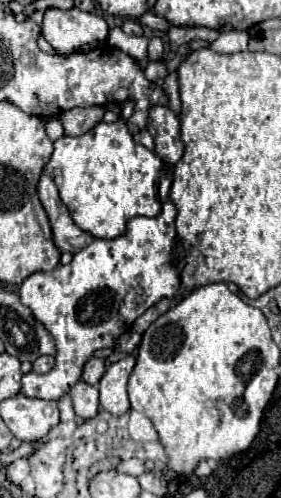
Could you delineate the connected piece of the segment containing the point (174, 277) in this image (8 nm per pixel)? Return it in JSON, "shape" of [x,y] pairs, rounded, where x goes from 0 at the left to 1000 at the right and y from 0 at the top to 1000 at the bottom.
{"shape":[[[584,400],[577,416],[591,420],[577,420],[562,436],[477,436],[456,444],[448,464],[434,472],[406,480],[335,480],[313,496],[278,504],[242,532],[206,532],[192,544],[135,544],[71,572],[64,592],[78,608],[107,616],[114,633],[164,657],[164,665],[192,677],[192,693],[199,693],[192,741],[149,755],[121,747],[121,769],[78,769],[78,789],[93,797],[214,801],[285,761],[292,737],[335,713],[335,705],[406,701],[420,677],[470,657],[470,645],[456,645],[448,633],[434,633],[427,624],[427,612],[441,608],[441,596],[463,580],[498,576],[512,584],[512,600],[520,600],[520,608],[505,608],[512,624],[577,600],[626,600],[626,604],[648,600],[633,544],[605,532],[605,508],[626,480],[626,460],[619,460],[626,416],[605,400]]]}

